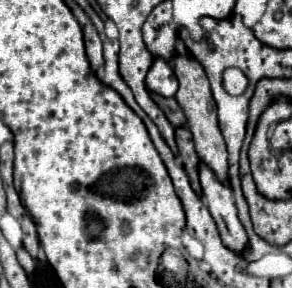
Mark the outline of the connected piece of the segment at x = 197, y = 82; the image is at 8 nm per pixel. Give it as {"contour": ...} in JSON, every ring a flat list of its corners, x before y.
{"contour":[[174,54,172,58,172,68,174,74,178,78,178,92,176,92,176,102,180,104,180,108,186,114,188,120,188,128,192,132,192,140,196,146,196,152,200,156,200,160,204,160,218,176,218,180,226,180,228,178,228,154,226,154,226,144,224,138,220,134,218,128,218,120,216,120,216,104,210,92,210,82,208,76,204,72,204,68,188,54]]}

